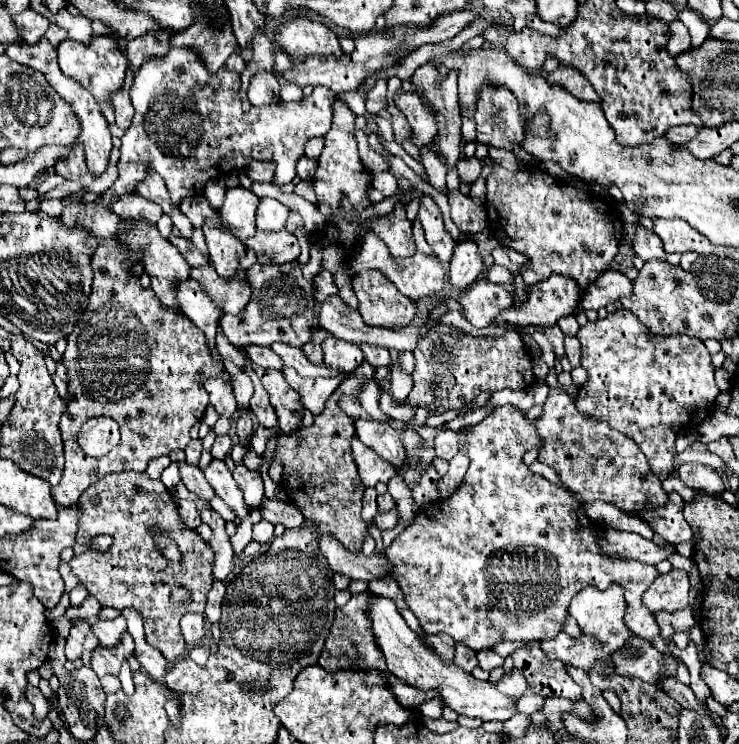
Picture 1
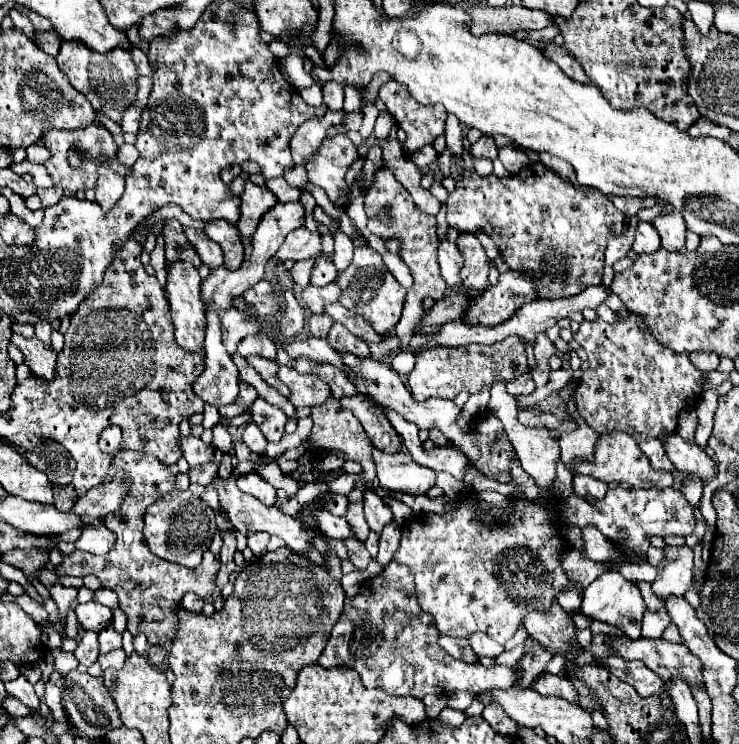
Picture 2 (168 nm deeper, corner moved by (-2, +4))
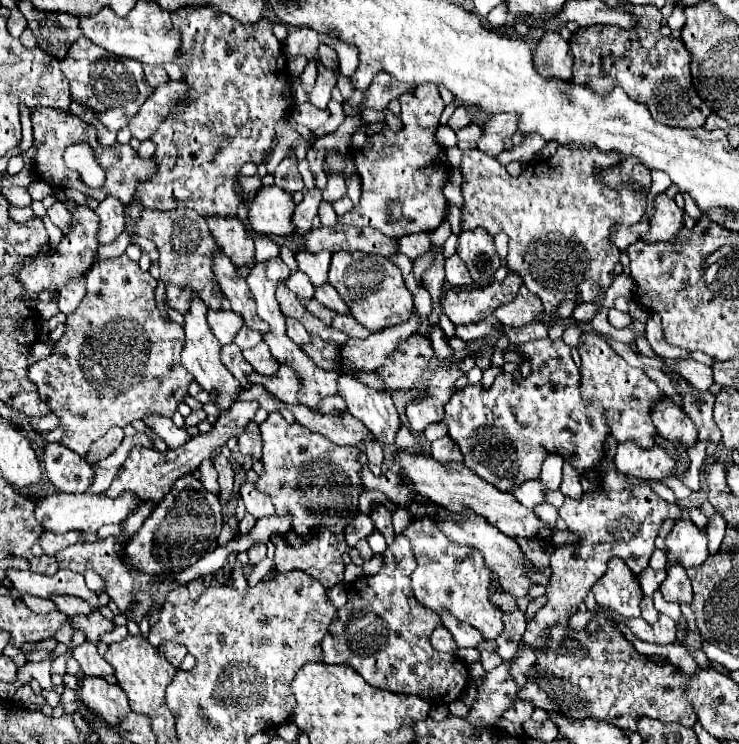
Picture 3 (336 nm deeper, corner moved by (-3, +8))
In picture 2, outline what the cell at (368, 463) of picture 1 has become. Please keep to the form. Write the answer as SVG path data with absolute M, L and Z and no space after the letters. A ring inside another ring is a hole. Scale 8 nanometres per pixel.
M373 450L373 460L377 464L379 486L385 490L427 494L435 486L437 474L431 468L417 464L407 452L385 454L381 450Z

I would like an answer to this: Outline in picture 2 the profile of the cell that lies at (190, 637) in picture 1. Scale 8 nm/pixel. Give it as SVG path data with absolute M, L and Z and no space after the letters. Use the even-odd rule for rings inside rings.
M189 592L189 594L185 594L185 596L183 596L181 606L183 606L183 608L187 608L187 610L191 610L191 612L201 612L201 608L203 608L203 600L201 600L197 594Z

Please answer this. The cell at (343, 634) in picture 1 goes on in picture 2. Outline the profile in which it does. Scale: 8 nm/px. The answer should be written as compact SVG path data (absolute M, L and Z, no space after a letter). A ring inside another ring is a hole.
M389 564L379 576L367 578L357 596L345 600L343 614L331 630L319 664L323 668L347 666L359 672L365 688L381 688L387 694L415 696L419 700L427 694L451 694L455 690L479 694L513 686L517 668L497 664L485 668L453 660L437 640L439 632L433 618L421 612L417 604L411 570L401 564Z

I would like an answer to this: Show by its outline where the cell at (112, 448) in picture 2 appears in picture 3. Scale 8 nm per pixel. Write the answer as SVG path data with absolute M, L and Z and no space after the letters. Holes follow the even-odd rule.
M118 426L110 428L98 442L92 444L92 448L90 448L90 456L86 456L88 464L108 458L108 456L122 444L122 440L124 440L124 432L122 432L122 428L118 428Z

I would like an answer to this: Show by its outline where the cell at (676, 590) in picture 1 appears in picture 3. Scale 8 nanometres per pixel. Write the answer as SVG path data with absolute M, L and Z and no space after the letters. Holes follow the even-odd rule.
M688 518L676 520L674 528L666 536L666 548L666 568L670 568L670 564L682 564L682 568L688 570L708 558L708 538Z

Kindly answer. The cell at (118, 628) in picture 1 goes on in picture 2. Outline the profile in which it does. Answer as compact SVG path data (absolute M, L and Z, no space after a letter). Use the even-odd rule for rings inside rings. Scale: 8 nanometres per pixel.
M97 602L77 604L75 614L77 614L77 622L85 630L99 632L101 628L105 628L105 626L111 624L111 610L107 606L103 606L103 604L97 604Z

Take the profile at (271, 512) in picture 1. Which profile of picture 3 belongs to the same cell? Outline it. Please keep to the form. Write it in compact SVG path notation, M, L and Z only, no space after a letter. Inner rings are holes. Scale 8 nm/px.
M358 514L346 528L344 528L344 538L348 542L348 546L354 548L354 544L362 538L366 538L370 532L374 530L372 526L372 520L368 514Z

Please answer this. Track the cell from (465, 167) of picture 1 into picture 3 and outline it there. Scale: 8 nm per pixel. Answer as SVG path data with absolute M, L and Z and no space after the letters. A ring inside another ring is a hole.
M498 114L492 116L482 126L482 136L478 140L478 148L488 156L498 156L504 150L504 140L516 132L516 116L514 114Z

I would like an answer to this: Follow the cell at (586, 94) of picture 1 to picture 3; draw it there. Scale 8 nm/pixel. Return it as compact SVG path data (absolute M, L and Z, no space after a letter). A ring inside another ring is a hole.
M556 32L546 34L534 50L534 66L542 76L570 80L574 62L568 42L562 40L562 36Z

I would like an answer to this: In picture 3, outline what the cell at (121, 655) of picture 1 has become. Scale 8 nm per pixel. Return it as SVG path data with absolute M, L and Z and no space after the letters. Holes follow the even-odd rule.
M94 610L90 616L74 616L72 624L76 624L80 630L86 632L86 638L92 642L100 642L100 636L114 630L114 624L106 620L98 610Z

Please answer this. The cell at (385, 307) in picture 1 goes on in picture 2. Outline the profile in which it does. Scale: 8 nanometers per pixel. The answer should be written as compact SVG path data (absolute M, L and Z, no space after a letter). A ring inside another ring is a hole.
M355 246L355 256L353 256L351 264L343 272L337 274L335 282L341 288L339 302L345 308L363 316L379 336L391 332L397 326L407 290L387 270L387 266L377 250L373 250L369 246Z

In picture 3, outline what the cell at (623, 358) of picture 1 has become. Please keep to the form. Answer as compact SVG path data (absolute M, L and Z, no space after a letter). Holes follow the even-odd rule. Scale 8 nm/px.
M582 332L578 354L582 358L582 374L580 374L582 400L594 398L602 404L606 424L610 424L610 436L614 436L618 442L634 440L640 448L652 448L656 444L654 436L658 434L650 418L652 404L666 398L666 394L658 390L658 384L650 380L642 368L628 366L626 360L618 356L600 334Z

